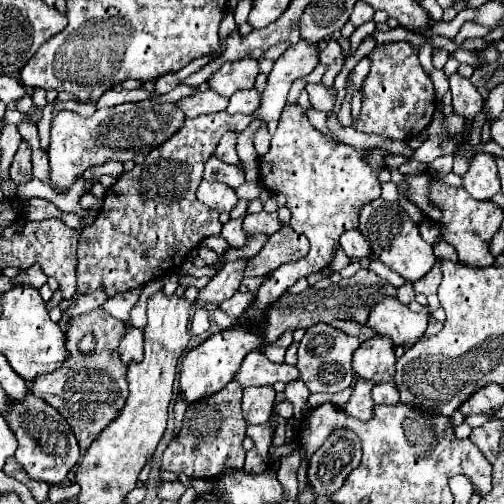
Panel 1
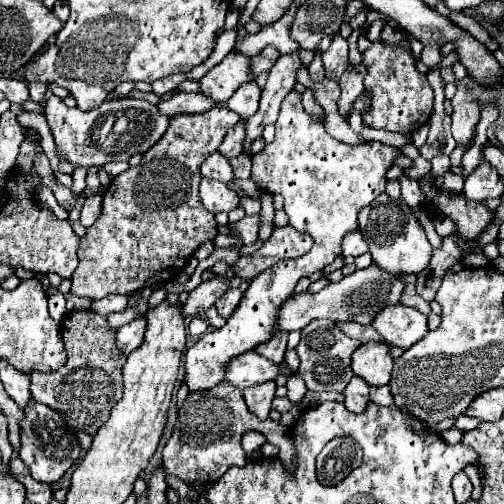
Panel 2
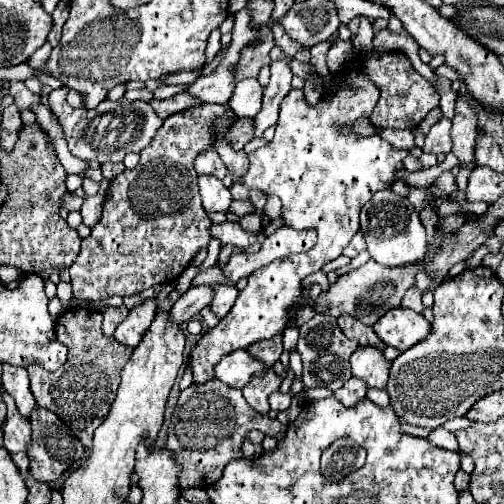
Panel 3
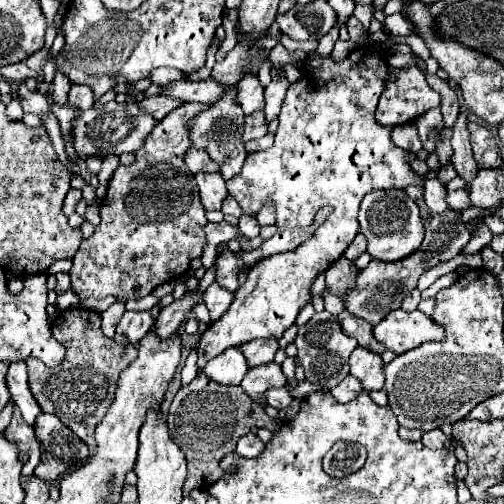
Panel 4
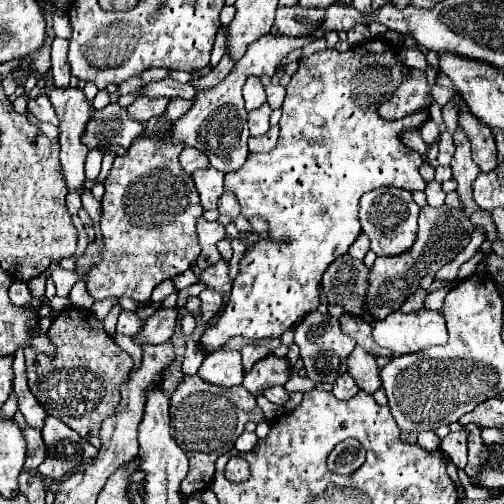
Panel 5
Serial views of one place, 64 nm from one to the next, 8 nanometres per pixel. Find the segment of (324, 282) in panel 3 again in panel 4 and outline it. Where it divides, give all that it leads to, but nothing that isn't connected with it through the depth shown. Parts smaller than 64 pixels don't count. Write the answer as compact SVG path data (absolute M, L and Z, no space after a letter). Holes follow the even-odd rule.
M327 289L324 292L324 309L331 312L332 315L338 316L345 308L343 302L337 296L329 293Z

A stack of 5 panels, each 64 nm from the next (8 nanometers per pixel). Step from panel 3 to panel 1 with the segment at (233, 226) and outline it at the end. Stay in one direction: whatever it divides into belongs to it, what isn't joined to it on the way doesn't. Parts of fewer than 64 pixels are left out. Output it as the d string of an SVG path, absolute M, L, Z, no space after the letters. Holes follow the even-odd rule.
M258 212L258 214L248 214L244 218L244 232L246 234L266 234L272 236L276 230L280 230L284 224L278 220L276 212Z

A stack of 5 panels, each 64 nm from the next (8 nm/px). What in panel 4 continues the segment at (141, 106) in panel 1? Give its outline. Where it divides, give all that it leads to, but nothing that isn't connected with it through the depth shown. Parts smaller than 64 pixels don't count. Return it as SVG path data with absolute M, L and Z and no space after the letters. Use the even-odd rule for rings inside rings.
M56 70L54 82L52 82L52 102L54 104L64 104L68 101L68 94L71 88L71 83L62 72ZM106 102L100 108L90 108L76 116L76 120L72 122L72 146L76 148L76 152L80 152L82 158L106 158L108 154L120 156L124 152L136 152L136 148L144 144L148 132L152 132L154 126L154 116L140 112L138 102Z

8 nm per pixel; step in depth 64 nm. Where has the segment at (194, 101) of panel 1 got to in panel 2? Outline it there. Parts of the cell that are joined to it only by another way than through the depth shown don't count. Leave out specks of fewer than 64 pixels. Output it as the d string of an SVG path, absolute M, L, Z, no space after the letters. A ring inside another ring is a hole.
M178 92L170 100L160 102L158 108L160 108L162 114L168 114L168 116L200 114L200 112L208 112L208 108L216 108L216 102L214 100L208 100L208 96L204 96L204 94Z

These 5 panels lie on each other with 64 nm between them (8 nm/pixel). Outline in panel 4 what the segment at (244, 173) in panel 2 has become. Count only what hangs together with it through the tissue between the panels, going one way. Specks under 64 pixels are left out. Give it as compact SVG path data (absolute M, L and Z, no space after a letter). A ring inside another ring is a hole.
M234 86L224 94L224 98L216 104L210 106L208 112L202 112L196 116L196 120L192 122L192 142L196 148L204 148L212 160L216 160L222 168L222 178L230 180L232 176L240 174L244 160L246 160L246 150L244 150L244 142L242 142L242 122L244 122L244 114L238 108L238 104L234 102L236 98L236 90Z

